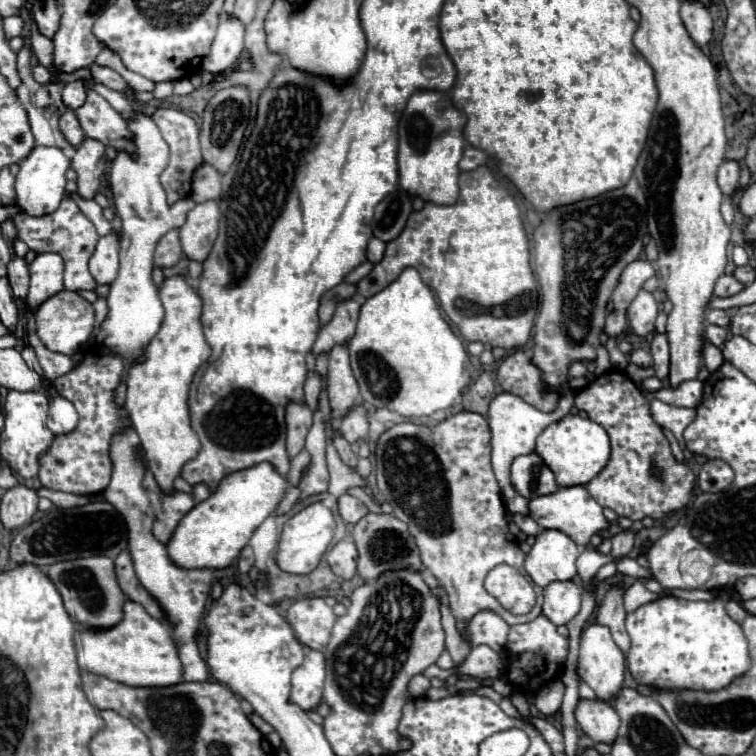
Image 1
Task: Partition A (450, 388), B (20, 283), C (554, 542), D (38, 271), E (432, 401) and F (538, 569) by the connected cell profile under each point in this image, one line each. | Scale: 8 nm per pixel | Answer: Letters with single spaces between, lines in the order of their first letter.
A E
B
C F
D

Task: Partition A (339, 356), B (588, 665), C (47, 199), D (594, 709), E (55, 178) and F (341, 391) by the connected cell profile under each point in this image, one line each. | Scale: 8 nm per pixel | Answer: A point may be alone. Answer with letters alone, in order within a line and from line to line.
A F
B
C E
D

